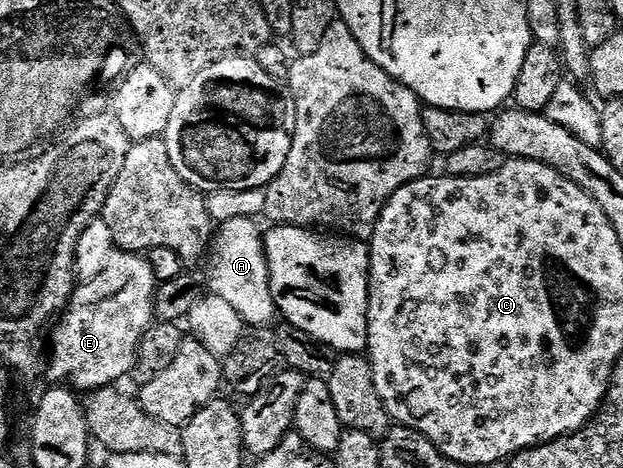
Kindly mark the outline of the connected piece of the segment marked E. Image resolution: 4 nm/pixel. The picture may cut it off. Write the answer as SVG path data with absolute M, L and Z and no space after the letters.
M112 253L105 271L97 279L82 282L54 322L49 337L51 366L47 369L55 380L52 382L66 383L75 391L94 391L114 386L123 376L126 378L139 356L142 337L153 324L156 288L153 267L149 267L146 256Z

